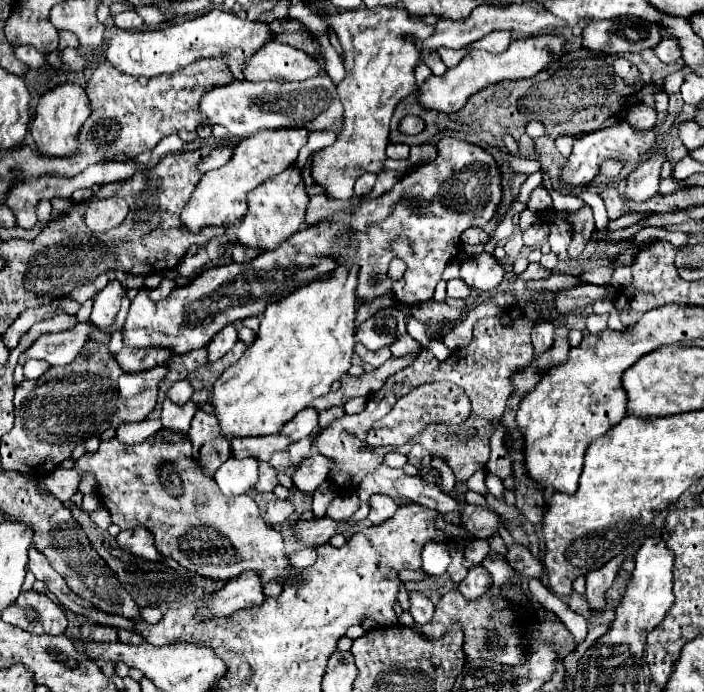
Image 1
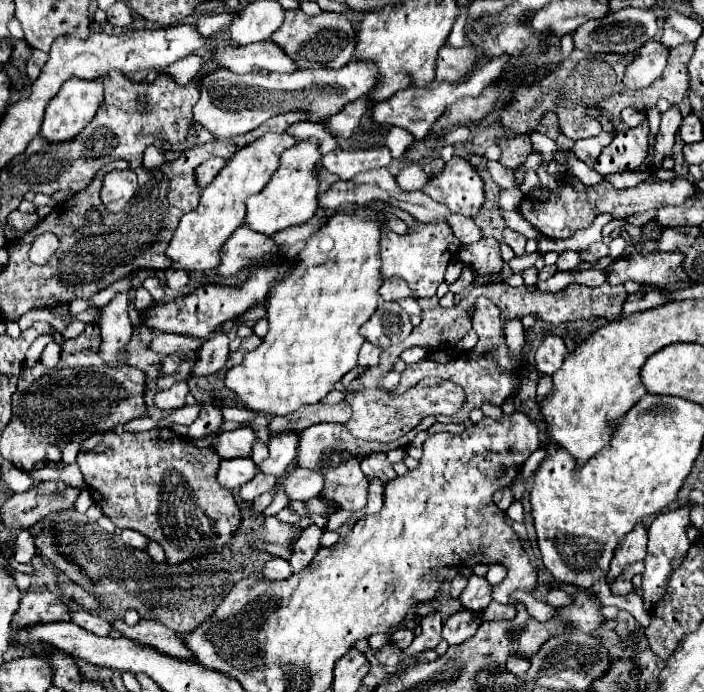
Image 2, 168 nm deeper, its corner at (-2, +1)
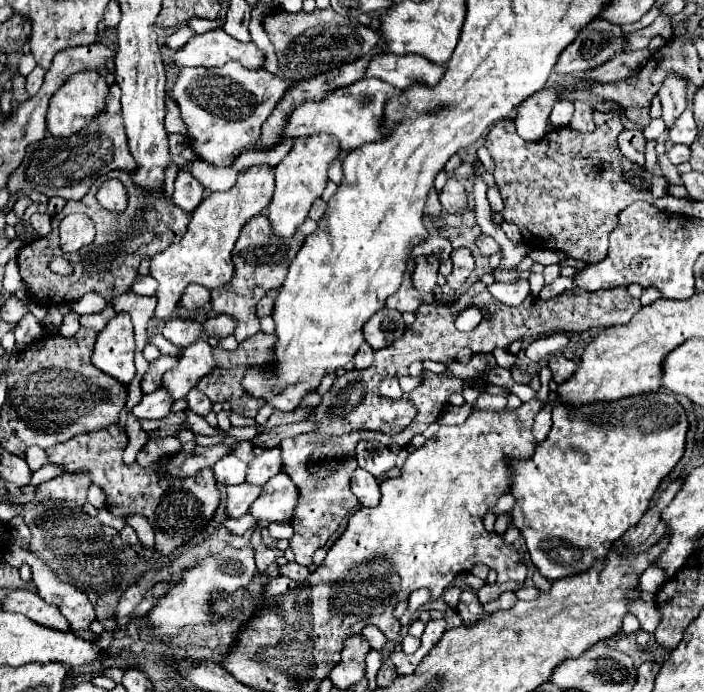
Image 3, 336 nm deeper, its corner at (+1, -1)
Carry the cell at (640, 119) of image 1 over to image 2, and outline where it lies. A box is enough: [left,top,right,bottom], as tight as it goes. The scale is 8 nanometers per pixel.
[594,119,648,175]

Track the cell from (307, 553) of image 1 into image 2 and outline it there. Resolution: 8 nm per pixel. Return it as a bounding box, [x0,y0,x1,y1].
[260,557,292,581]

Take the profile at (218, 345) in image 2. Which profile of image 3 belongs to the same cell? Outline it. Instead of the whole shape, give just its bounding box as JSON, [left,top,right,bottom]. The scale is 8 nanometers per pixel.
[161,339,213,401]

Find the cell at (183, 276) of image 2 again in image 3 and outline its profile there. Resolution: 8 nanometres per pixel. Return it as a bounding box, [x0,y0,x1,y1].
[181,285,211,311]

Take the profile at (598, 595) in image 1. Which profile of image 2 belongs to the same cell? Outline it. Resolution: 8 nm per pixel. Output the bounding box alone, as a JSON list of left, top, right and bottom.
[606,525,646,583]

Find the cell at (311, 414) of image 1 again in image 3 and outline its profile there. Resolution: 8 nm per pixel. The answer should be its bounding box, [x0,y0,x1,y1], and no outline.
[245,447,281,485]

